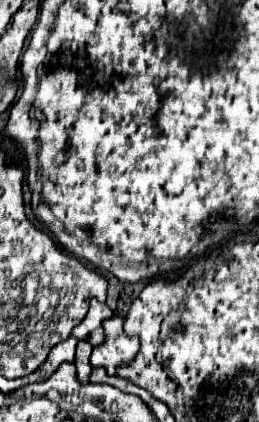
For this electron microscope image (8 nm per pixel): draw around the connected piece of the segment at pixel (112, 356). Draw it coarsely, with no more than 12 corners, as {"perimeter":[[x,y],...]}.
{"perimeter":[[124,320],[104,322],[104,342],[90,364],[116,374],[138,354],[138,338],[122,330]]}

